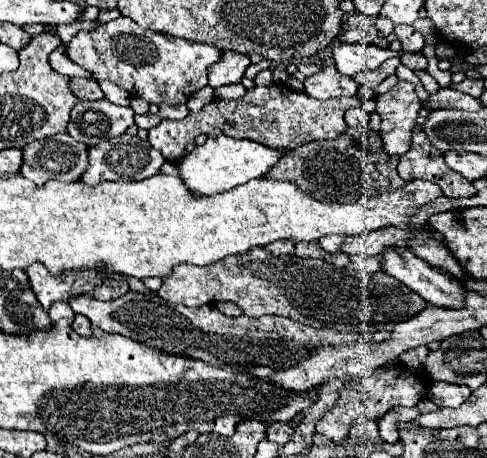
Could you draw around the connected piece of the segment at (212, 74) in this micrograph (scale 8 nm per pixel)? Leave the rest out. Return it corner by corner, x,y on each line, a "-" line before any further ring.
224,51
222,59
216,65
212,65
210,71
208,71
208,85
212,89
216,89
216,87
222,87
222,85
240,83
248,65
250,65
248,55

